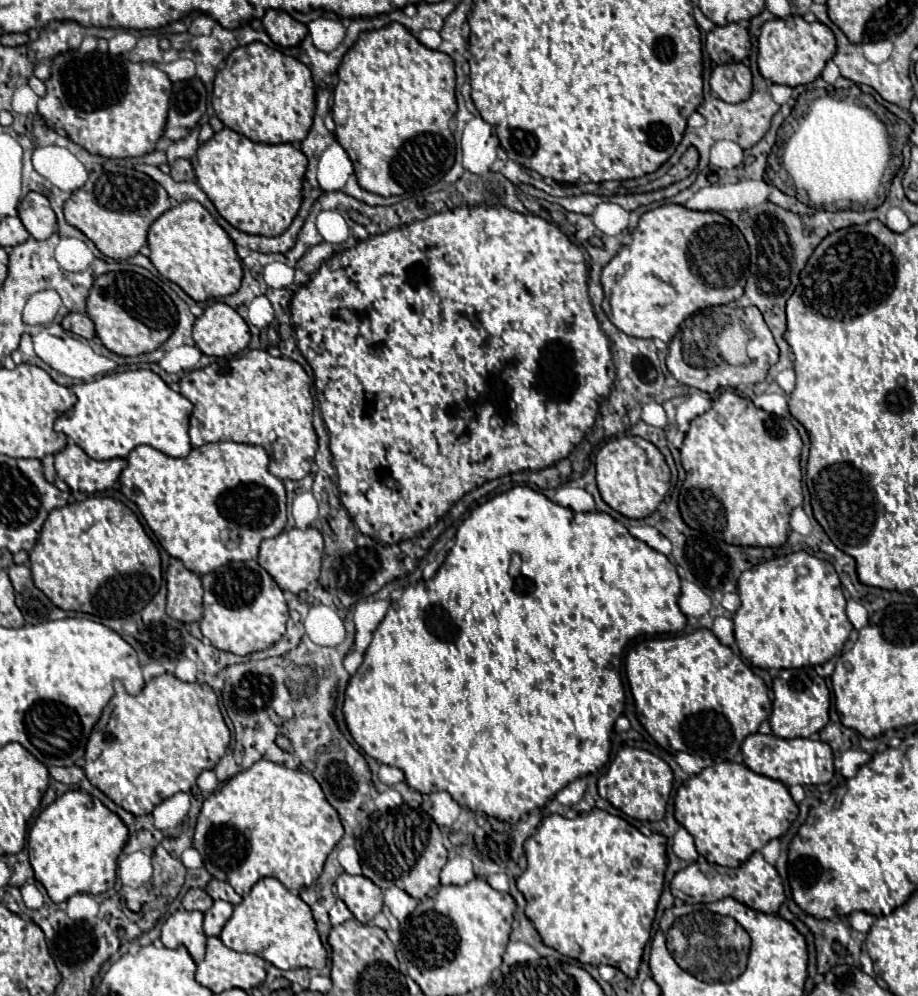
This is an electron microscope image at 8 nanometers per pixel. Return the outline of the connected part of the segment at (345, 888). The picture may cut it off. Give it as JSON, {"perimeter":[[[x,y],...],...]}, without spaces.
{"perimeter":[[[344,872],[336,880],[336,888],[338,896],[362,924],[370,924],[372,918],[382,910],[382,890],[366,876],[352,876]]]}

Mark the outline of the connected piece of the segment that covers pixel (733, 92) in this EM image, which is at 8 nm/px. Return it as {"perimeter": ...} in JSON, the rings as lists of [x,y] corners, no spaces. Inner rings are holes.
{"perimeter":[[[744,64],[716,66],[710,76],[710,86],[724,102],[732,102],[732,104],[744,102],[752,94],[752,72]],[[726,68],[734,72],[734,80],[724,78]]]}

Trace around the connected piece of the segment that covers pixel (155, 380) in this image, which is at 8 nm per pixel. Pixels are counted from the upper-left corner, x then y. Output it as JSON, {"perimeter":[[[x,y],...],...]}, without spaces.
{"perimeter":[[[152,370],[112,372],[98,380],[76,384],[76,386],[72,386],[72,392],[78,396],[78,402],[56,420],[54,428],[56,428],[56,432],[64,432],[70,440],[74,440],[90,458],[94,458],[94,460],[126,458],[140,444],[148,444],[172,458],[184,458],[190,454],[192,446],[190,446],[190,438],[188,438],[188,420],[190,420],[194,406],[188,398],[174,392]]]}

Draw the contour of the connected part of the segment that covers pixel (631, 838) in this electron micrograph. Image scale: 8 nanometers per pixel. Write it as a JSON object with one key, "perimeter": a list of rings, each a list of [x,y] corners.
{"perimeter":[[[600,808],[572,820],[560,814],[546,816],[536,834],[524,842],[528,868],[516,880],[518,890],[526,898],[526,916],[532,920],[544,944],[578,962],[596,966],[610,964],[628,978],[636,978],[644,946],[650,938],[656,904],[664,888],[664,872],[668,868],[666,842],[666,836],[644,836],[624,818]]]}

